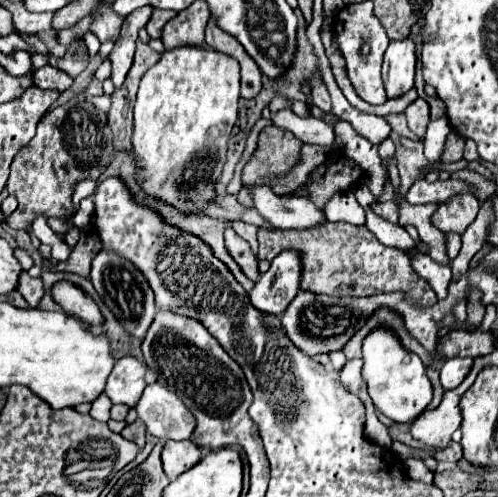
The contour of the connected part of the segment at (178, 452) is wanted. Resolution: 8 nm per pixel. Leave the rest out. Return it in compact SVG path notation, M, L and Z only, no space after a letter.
M169 440L163 446L161 458L165 474L169 476L169 480L175 480L201 460L201 448L191 440L181 440L181 442Z

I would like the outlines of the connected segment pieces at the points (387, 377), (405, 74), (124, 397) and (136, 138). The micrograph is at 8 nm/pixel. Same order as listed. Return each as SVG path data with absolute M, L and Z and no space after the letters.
M377 326L363 340L363 370L369 396L379 412L399 424L411 424L431 402L433 388L427 378L427 368L415 352L409 352L393 328Z
M409 38L393 40L389 44L383 58L383 66L387 70L387 98L399 98L413 88L415 62L415 44Z
M123 356L115 362L109 378L107 378L107 386L105 386L105 394L111 398L113 404L127 404L127 406L135 406L139 396L143 394L145 384L145 370L147 366L137 360L135 356Z
M179 46L161 54L161 60L143 74L135 102L135 130L131 140L137 166L141 168L139 178L143 180L145 194L153 194L187 212L205 210L207 202L213 198L213 184L219 182L225 164L227 140L237 122L237 100L239 62L229 54L209 46Z

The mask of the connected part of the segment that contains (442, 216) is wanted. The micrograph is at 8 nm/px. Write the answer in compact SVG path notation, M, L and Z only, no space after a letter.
M459 194L439 206L439 210L433 214L433 224L441 232L463 234L465 228L475 220L477 212L479 200L473 194Z

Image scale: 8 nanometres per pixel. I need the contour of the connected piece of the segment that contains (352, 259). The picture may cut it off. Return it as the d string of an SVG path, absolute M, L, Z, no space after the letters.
M323 220L319 226L311 226L307 230L269 230L259 228L257 232L259 240L259 260L273 260L279 252L287 248L295 248L303 252L305 264L303 264L303 284L301 288L315 294L329 294L329 296L371 296L371 294L387 294L387 292L403 292L407 294L407 302L415 302L415 306L431 306L435 304L435 294L427 280L417 276L409 264L409 258L403 250L391 248L381 244L365 226L353 226L353 224L331 224L329 220Z

